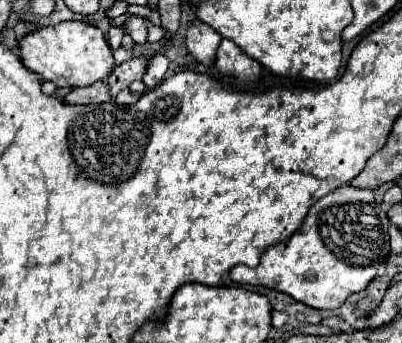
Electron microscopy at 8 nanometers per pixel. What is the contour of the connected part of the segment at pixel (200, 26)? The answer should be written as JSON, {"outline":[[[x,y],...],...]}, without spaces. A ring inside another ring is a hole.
{"outline":[[[192,22],[188,28],[188,34],[186,34],[188,52],[204,66],[214,66],[220,40],[222,40],[222,36],[204,22]]]}

